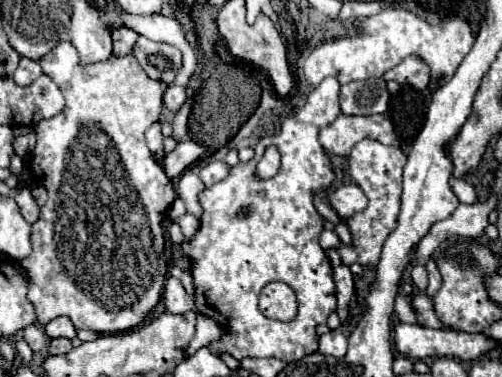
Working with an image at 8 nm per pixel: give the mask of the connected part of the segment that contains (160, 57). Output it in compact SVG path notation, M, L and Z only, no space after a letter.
M139 36L137 44L133 46L133 56L139 60L139 64L157 64L161 70L161 80L171 82L177 76L177 70L181 68L181 50L163 42L153 42L145 36Z

